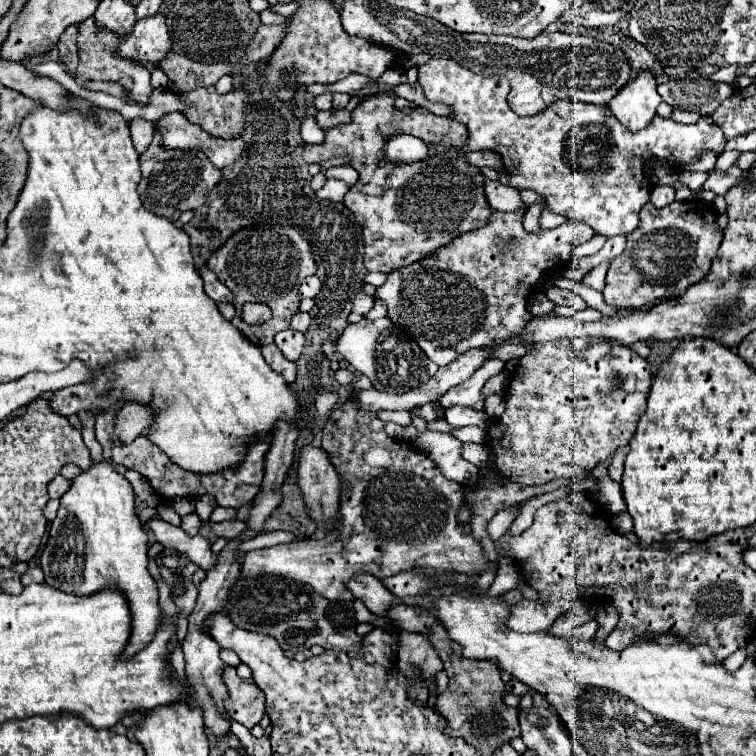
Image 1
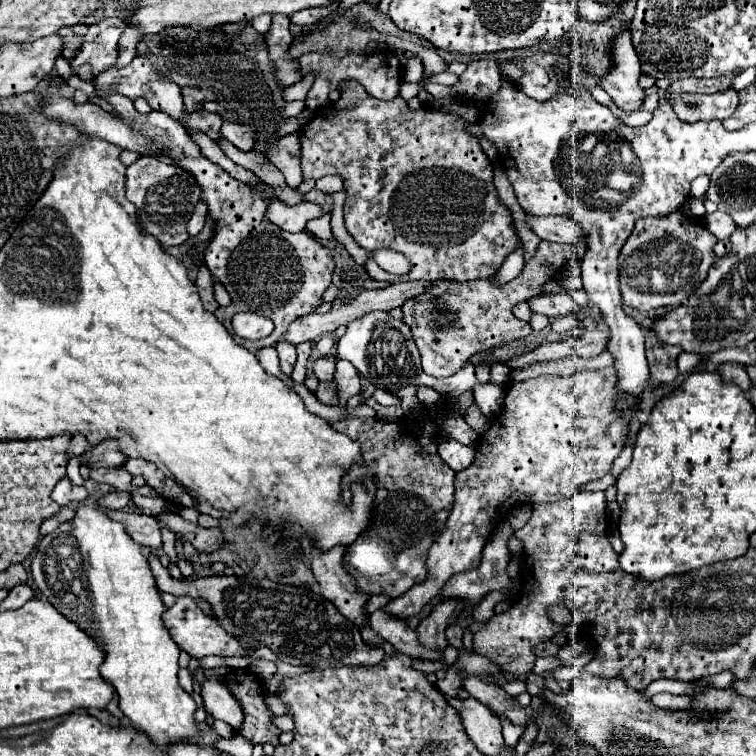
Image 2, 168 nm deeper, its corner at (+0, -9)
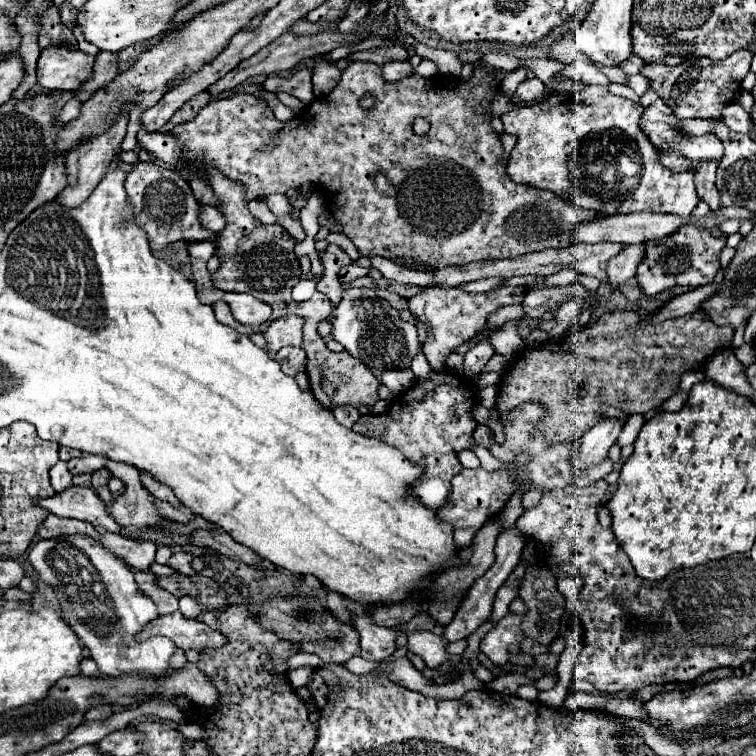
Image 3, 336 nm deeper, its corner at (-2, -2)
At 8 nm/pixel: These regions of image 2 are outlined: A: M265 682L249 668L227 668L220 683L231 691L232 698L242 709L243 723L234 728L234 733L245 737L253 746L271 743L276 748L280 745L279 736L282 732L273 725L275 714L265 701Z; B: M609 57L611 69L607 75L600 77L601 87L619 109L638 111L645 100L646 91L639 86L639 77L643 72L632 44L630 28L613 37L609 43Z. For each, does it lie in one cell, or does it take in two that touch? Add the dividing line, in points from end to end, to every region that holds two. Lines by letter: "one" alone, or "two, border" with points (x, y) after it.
A: one
B: one

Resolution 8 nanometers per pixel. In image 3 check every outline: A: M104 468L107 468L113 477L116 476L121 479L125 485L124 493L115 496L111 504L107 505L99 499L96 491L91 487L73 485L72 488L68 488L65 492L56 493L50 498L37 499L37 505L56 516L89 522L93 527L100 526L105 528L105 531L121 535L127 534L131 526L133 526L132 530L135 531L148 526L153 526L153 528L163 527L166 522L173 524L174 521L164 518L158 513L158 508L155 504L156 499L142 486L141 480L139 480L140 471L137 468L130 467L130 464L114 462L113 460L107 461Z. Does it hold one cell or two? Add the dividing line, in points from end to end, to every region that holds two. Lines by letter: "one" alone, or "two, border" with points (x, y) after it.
A: two, border (108, 505), (106, 507), (108, 513), (118, 523), (128, 528)

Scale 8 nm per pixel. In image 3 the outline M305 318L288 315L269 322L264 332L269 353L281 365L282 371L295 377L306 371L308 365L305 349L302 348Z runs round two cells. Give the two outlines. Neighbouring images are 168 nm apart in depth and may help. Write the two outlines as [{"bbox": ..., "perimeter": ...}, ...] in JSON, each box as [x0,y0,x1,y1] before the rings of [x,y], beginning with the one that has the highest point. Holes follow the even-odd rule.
[{"bbox":[264,315,305,356],"perimeter":[[[288,315],[269,322],[264,332],[271,356],[284,346],[302,347],[305,318]]]},{"bbox":[273,346,308,377],"perimeter":[[[284,346],[273,357],[281,365],[282,371],[292,377],[298,372],[306,371],[308,365],[305,349],[302,347]]]}]

